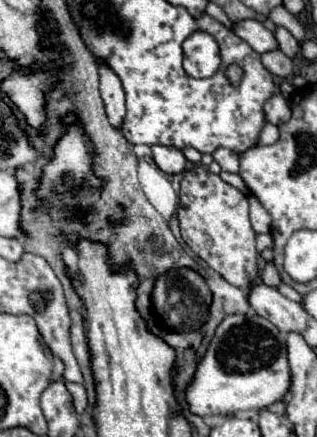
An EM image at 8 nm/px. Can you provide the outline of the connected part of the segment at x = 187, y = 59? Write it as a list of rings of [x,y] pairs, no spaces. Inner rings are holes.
[[[203,31],[193,33],[183,43],[183,55],[183,67],[191,77],[211,77],[221,63],[215,39]]]

